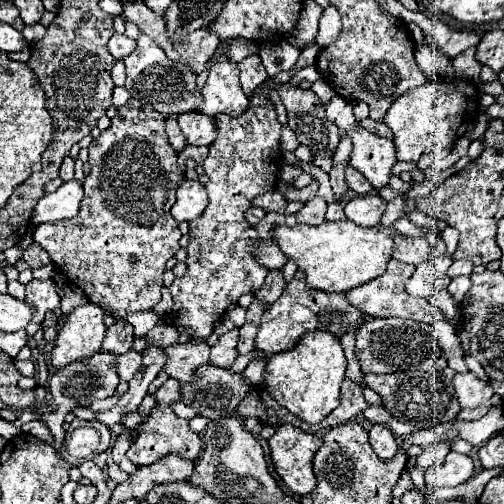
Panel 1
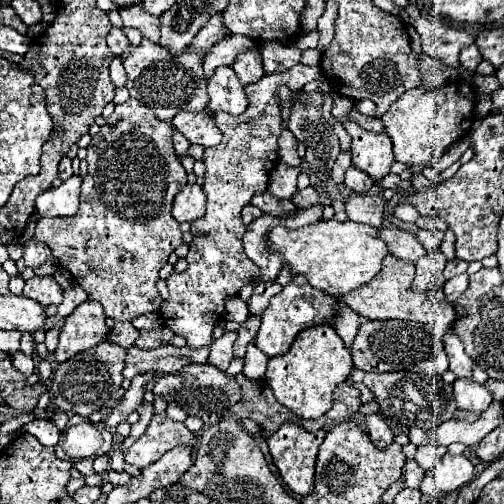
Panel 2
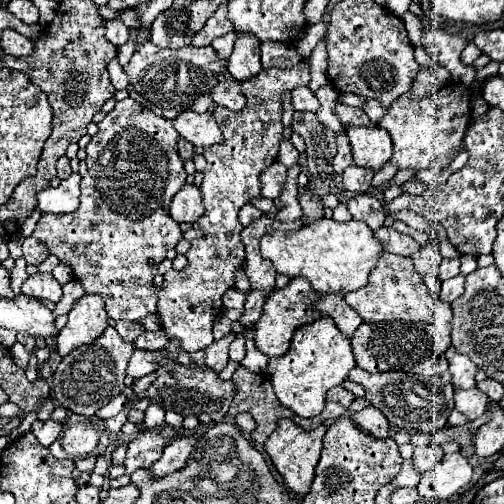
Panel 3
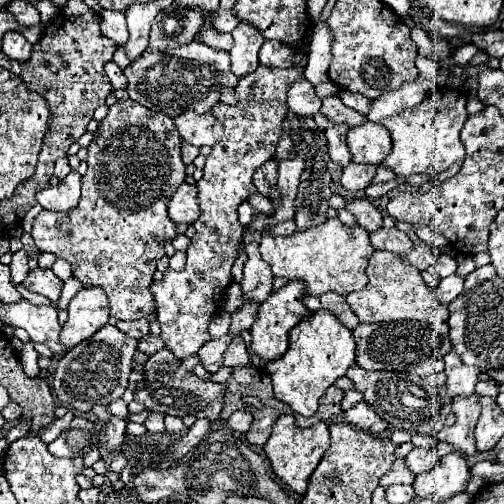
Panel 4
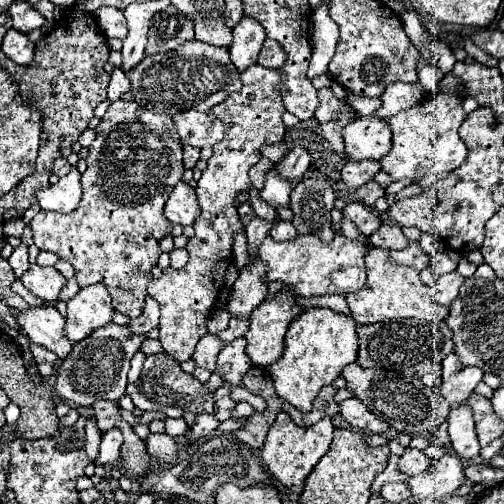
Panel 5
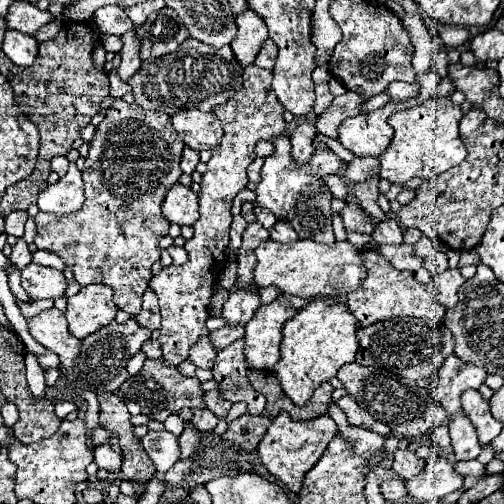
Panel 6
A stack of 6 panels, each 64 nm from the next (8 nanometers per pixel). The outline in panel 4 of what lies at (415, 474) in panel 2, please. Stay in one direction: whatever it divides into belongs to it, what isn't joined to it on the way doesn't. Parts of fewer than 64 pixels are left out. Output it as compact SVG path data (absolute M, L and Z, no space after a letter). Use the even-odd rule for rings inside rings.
M396 459L386 476L380 478L380 486L390 486L390 484L412 484L414 474L408 474L404 459Z

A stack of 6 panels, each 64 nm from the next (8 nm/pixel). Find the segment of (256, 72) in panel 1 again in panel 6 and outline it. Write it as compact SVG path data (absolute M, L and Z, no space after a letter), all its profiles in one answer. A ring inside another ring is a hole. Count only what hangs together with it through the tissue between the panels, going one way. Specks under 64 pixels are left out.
M248 8L240 12L240 16L236 16L236 26L238 26L238 36L232 40L230 46L238 62L242 66L248 66L254 62L264 40L268 38L268 28L264 20L260 20L260 16L256 16L256 12Z

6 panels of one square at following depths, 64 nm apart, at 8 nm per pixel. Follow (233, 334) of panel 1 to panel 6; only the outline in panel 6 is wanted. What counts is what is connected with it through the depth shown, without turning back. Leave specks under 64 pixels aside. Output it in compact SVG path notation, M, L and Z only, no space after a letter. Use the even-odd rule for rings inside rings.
M208 338L198 340L188 352L188 360L194 362L198 368L212 368L214 366L214 358L216 358L216 350L212 348Z

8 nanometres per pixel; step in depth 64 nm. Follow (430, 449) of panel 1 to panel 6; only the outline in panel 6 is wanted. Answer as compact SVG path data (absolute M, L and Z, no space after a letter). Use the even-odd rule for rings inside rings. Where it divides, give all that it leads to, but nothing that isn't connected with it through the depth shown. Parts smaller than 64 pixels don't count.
M396 450L396 452L394 452L392 470L394 470L402 480L410 480L410 478L416 476L422 468L424 468L424 460L418 458L414 452L410 452L410 450Z

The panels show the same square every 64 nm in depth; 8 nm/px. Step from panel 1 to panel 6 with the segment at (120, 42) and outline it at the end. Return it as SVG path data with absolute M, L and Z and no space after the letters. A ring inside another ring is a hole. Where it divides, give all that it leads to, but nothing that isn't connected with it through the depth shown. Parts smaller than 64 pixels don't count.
M104 6L94 12L94 22L104 34L116 34L122 36L132 28L132 20L128 20L124 8L116 6Z

